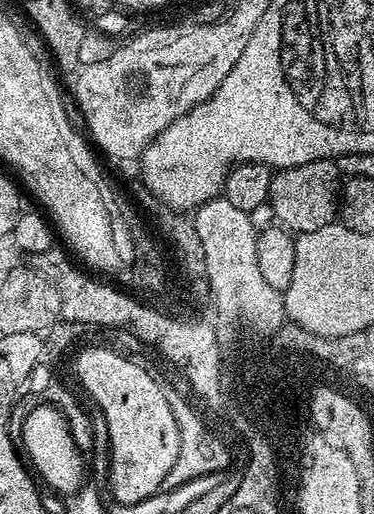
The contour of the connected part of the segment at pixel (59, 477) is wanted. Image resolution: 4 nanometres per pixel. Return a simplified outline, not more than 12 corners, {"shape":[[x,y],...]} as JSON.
{"shape":[[33,405],[23,451],[52,489],[85,485],[85,455],[59,407]]}

